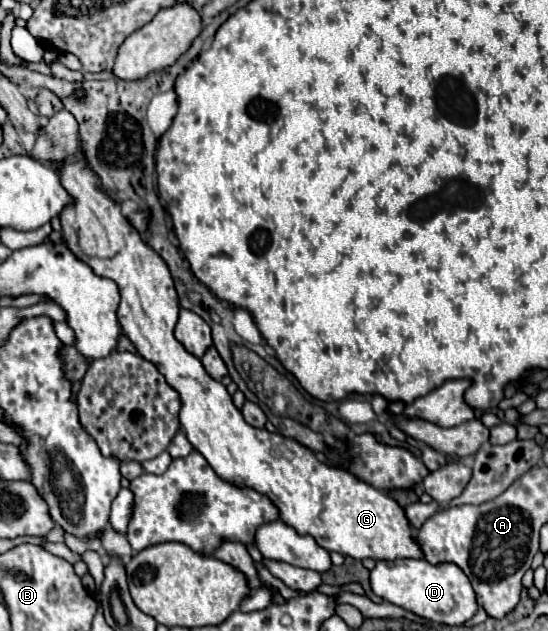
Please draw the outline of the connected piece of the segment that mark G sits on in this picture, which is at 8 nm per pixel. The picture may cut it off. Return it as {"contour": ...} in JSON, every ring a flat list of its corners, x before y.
{"contour":[[80,157,80,163,60,167,60,179,64,189,74,197,74,205,68,205,60,215,66,247,80,261,84,261,96,275,108,277,118,285,120,289,118,323,122,325,122,331,126,331,124,335,134,343,138,355,154,363,156,369,164,375,166,383,180,393,182,429,186,431,188,441,194,445,196,451,204,455,204,459,212,465,212,469,226,481,232,481,236,485,250,485,258,493,268,495,272,503,278,507,280,517,286,525,294,527,300,535,312,535,318,541,318,545,322,545,328,551,336,551,358,561,360,559,390,561,398,557,422,559,424,551,416,539,416,531,410,525,404,509,390,495,374,489,372,485,366,485,364,481,358,481,356,477,350,477,350,473,342,473,342,469,330,469,328,465,322,465,322,461,318,461,310,449,302,447,294,439,282,437,280,433,270,433,266,429,254,429,244,421,242,413,234,407,226,387,220,381,212,379,202,367,200,359,188,353,184,345,174,337,180,303,166,261,150,245,146,245,138,235,138,231,122,217,120,205,104,191,98,189,98,177,94,175,92,169,88,169,84,157]]}

